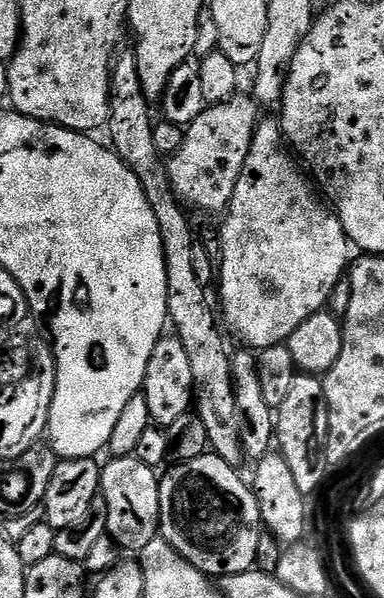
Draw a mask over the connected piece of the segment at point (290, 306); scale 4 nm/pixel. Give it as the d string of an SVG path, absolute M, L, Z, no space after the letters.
M264 117L260 121L259 127L255 130L255 139L249 148L249 156L245 156L245 168L241 168L241 176L237 180L237 188L233 188L233 200L231 201L231 205L227 207L225 217L222 219L222 221L224 220L223 235L219 238L219 246L223 249L223 263L220 261L217 266L217 287L219 286L220 298L218 298L218 301L221 303L221 318L225 323L226 329L228 331L231 329L243 341L240 343L244 347L250 348L255 352L264 350L270 346L284 345L289 335L297 328L301 328L301 324L305 324L305 320L309 320L309 316L313 316L316 312L326 307L333 288L343 279L349 270L349 258L347 262L349 243L347 241L347 234L343 231L343 225L339 223L339 215L324 205L320 195L317 193L316 187L309 181L308 175L304 171L303 175L295 167L294 161L296 162L296 159L293 157L292 151L285 145L280 119L278 117Z

